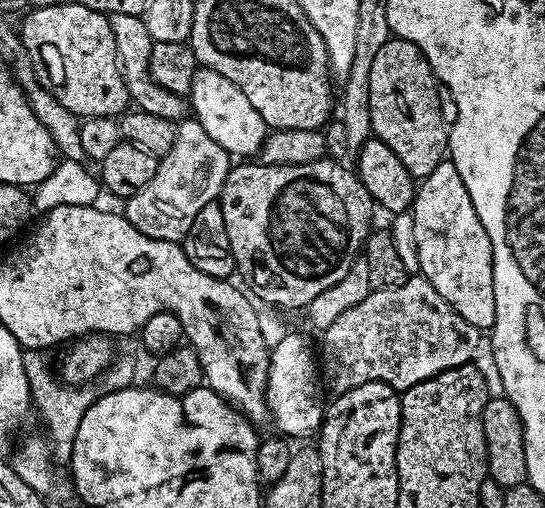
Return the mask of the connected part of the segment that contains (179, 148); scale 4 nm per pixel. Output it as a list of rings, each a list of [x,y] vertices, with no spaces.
[[[187,117],[177,125],[177,129],[174,145],[169,153],[159,159],[153,180],[124,202],[123,214],[146,236],[179,243],[201,209],[216,202],[233,166],[233,159],[205,132],[198,119]]]

